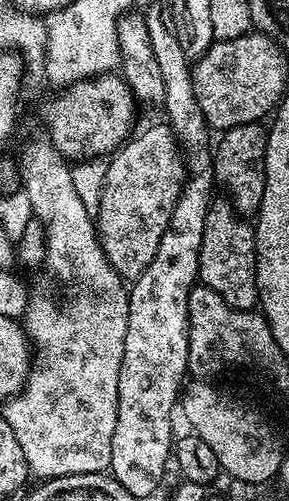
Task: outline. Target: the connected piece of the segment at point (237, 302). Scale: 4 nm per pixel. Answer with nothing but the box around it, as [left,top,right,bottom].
[199,202,259,311]

